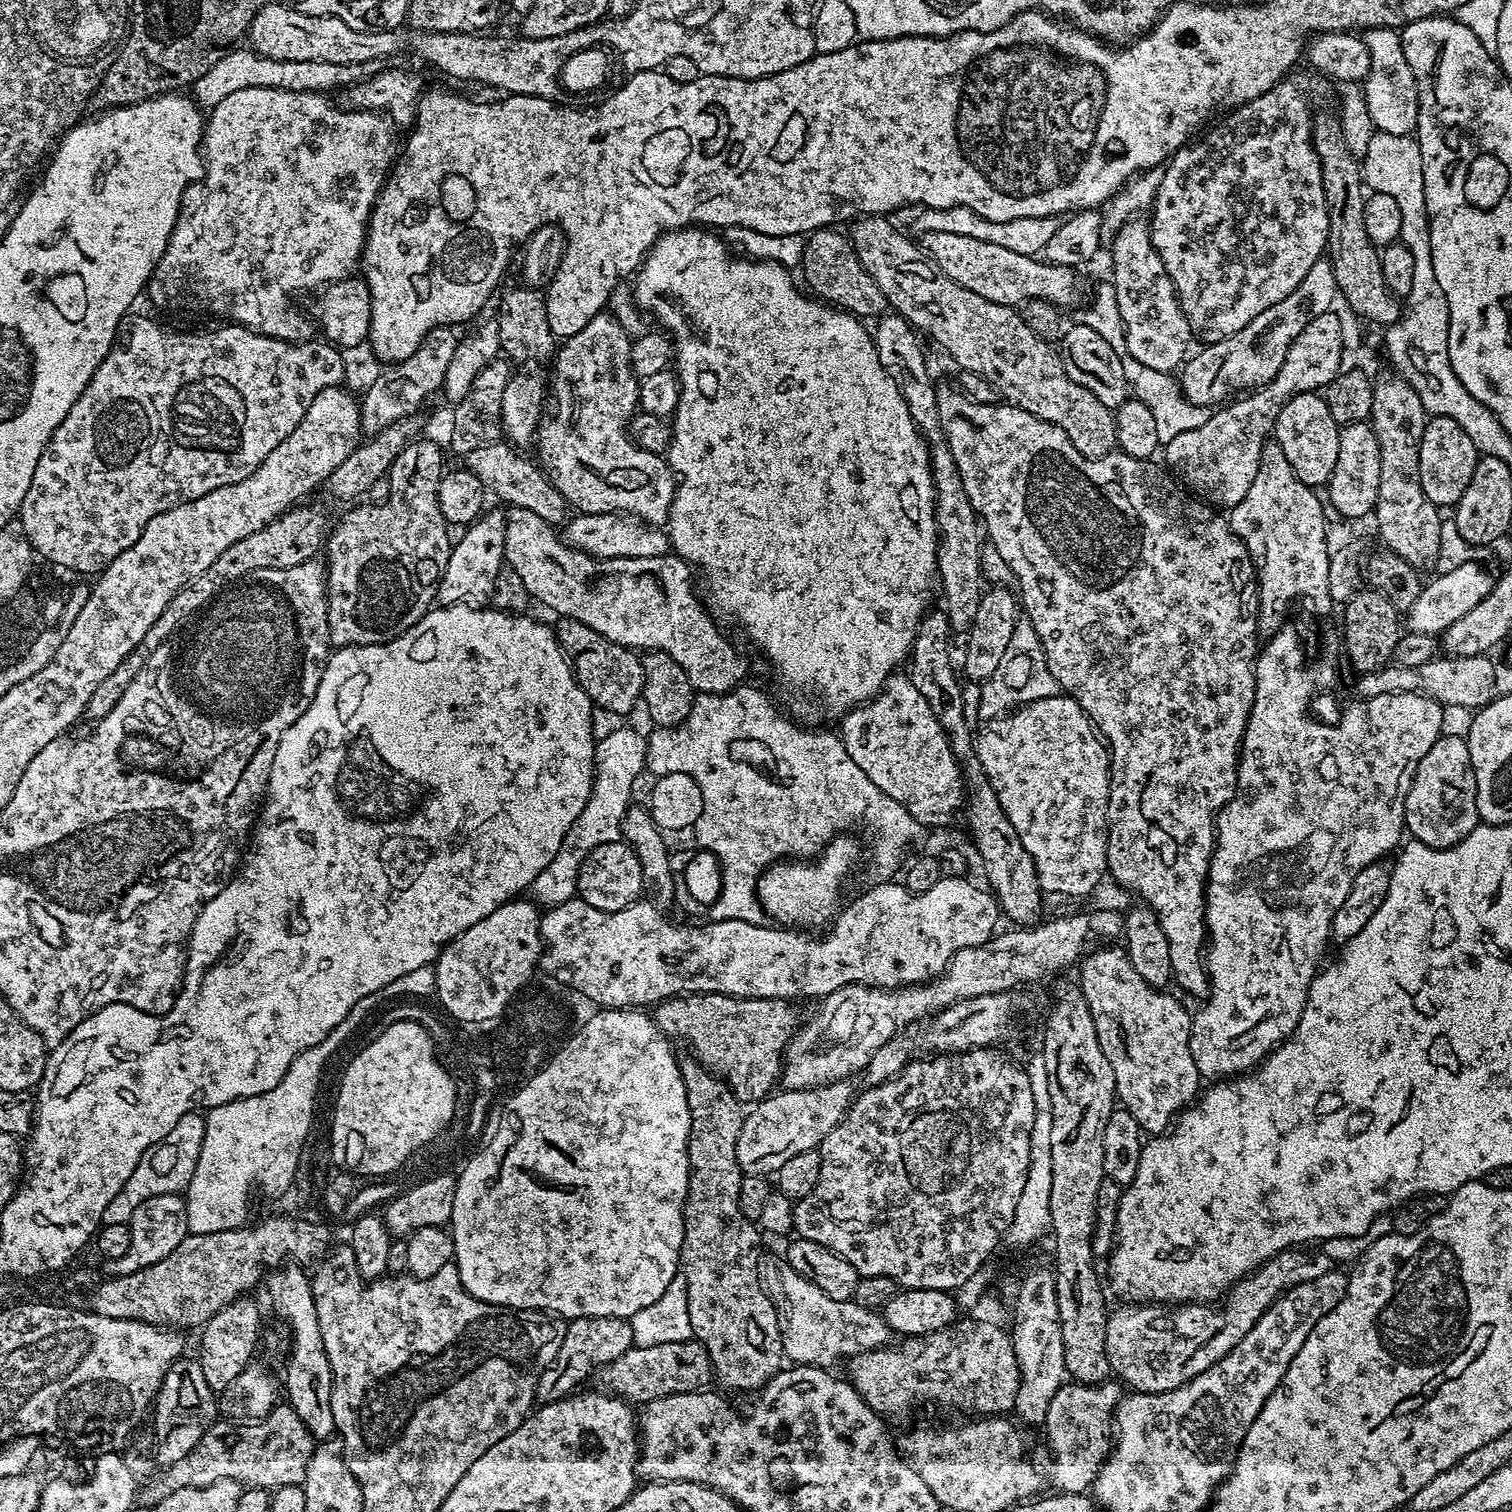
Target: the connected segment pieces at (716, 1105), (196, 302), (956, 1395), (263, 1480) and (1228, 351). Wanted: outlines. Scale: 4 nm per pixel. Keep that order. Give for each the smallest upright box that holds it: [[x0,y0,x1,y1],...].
[[680,1058,785,1394],[146,86,398,344],[847,1319,1020,1418],[138,1402,314,1506],[1178,258,1339,408]]

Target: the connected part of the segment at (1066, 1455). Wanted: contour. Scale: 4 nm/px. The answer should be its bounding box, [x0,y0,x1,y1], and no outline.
[1042,1378,1122,1493]

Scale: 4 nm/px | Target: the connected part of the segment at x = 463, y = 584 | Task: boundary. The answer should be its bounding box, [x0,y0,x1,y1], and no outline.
[436,511,505,605]

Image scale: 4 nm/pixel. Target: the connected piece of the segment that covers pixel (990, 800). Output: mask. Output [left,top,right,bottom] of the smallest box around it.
[910,610,1042,926]

